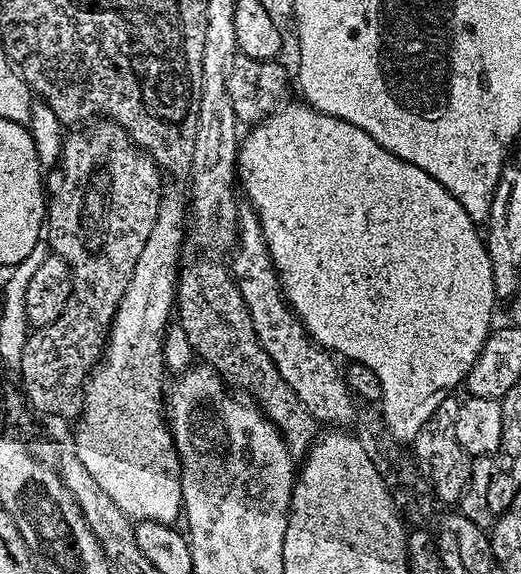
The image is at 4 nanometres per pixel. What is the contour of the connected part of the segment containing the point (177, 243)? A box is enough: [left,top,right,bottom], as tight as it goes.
[71,192,187,524]

